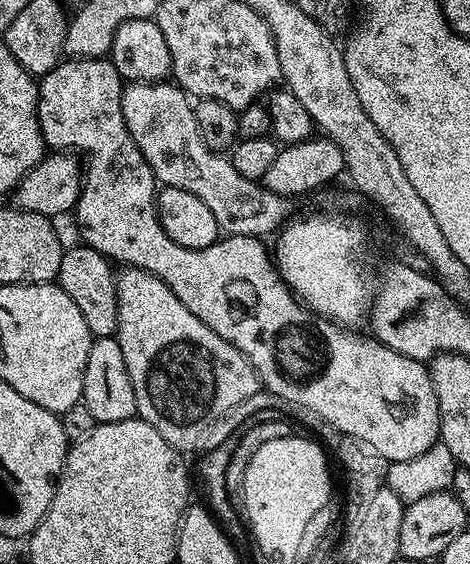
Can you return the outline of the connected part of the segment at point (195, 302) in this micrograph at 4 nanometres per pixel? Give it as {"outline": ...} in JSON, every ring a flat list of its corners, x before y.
{"outline":[[106,57,67,58,58,63,52,73,41,76,38,83,38,124,47,148,73,149,84,156,84,182,76,216,86,238,83,239,85,246,96,249,115,264,151,271,163,279,168,289,172,289,172,293,188,305,188,313,196,313,196,317,200,317,212,333,220,333,224,341,236,345,236,349,248,357,261,386,283,404,303,407,319,415,324,422,331,423,338,433,368,441,380,457,391,463,408,461,408,457,420,457,420,453,439,442,442,422,438,416,436,389,432,389,425,362,404,357,369,334,357,335,357,330,314,314,283,281,271,252,261,238,226,235,208,245,208,249,188,249,176,245,176,241,164,233,158,220,153,171,131,137,121,111,123,88,122,76]]}

